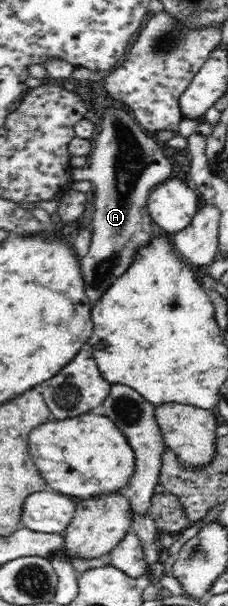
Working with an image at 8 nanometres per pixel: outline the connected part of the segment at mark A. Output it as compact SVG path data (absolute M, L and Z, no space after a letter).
M118 101L104 108L100 115L100 132L94 148L89 153L90 165L73 170L73 181L90 181L95 188L94 215L90 231L90 245L86 256L81 259L80 271L85 283L86 295L91 303L96 303L104 291L134 263L140 248L145 248L156 234L156 227L149 215L147 201L150 192L161 183L174 177L179 169L176 163L164 157L162 149L144 132L131 112Z

